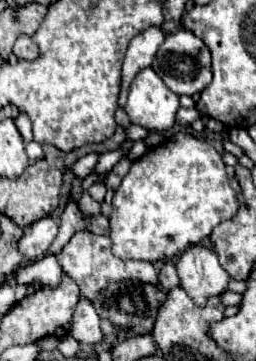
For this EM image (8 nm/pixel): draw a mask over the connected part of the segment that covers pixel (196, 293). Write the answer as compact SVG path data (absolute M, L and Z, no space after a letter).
M197 245L189 247L177 259L177 273L181 287L199 307L203 307L209 297L225 293L231 281L231 275L221 267L217 253Z

